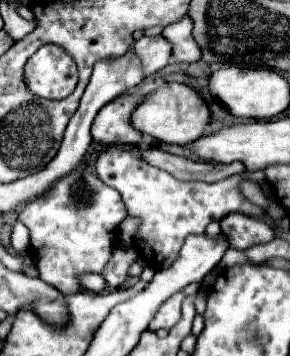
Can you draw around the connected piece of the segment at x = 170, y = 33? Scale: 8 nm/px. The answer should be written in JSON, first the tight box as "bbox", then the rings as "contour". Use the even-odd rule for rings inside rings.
{"bbox":[161,16,201,62],"contour":[[[189,16],[163,28],[161,36],[171,44],[173,62],[197,62],[201,58],[201,50],[197,48],[191,30],[193,30],[193,22]]]}

